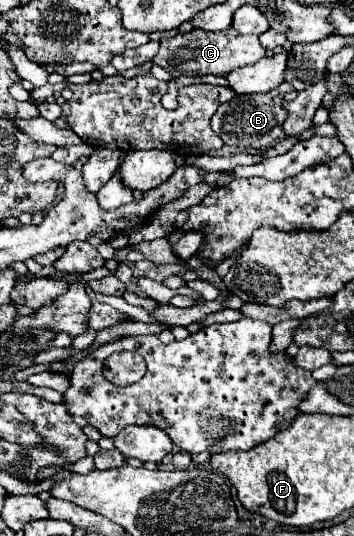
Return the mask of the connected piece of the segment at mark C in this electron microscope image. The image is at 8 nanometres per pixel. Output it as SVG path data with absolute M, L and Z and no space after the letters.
M234 28L220 30L220 32L206 32L206 30L192 30L188 34L178 34L174 38L166 38L160 42L160 50L156 58L152 58L154 64L170 70L174 76L226 76L236 68L254 64L266 54L262 44L258 42L258 36L244 36Z

